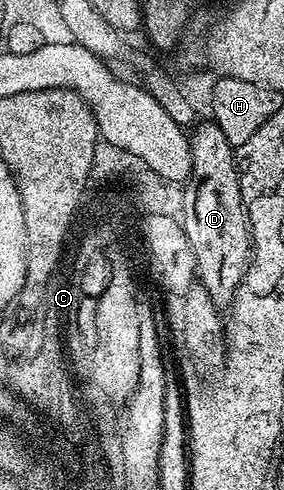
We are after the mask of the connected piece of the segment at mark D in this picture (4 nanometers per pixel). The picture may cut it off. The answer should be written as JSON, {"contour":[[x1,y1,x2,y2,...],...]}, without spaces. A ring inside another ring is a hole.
{"contour":[[200,123,193,128,195,131,189,132,192,169,185,188,180,222,188,237,188,245,192,245,197,282,208,289,208,297,212,297,219,309,226,309,233,304,238,286,250,268,250,225,246,206,242,204,236,149,228,137,224,137,218,123]]}

